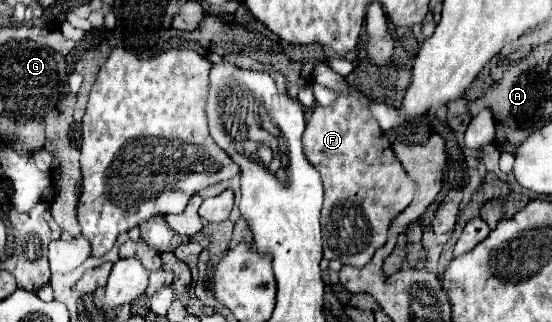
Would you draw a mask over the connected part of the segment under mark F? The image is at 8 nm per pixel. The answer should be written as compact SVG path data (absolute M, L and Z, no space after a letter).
M363 94L337 96L331 106L315 106L303 134L305 158L321 174L325 202L321 208L323 258L361 268L387 242L391 220L413 200L415 180L403 170L391 142L373 120Z

